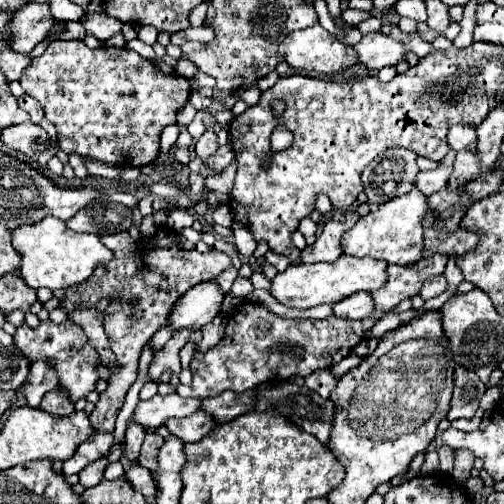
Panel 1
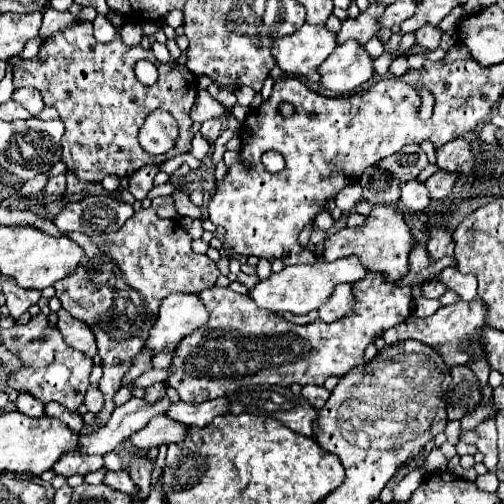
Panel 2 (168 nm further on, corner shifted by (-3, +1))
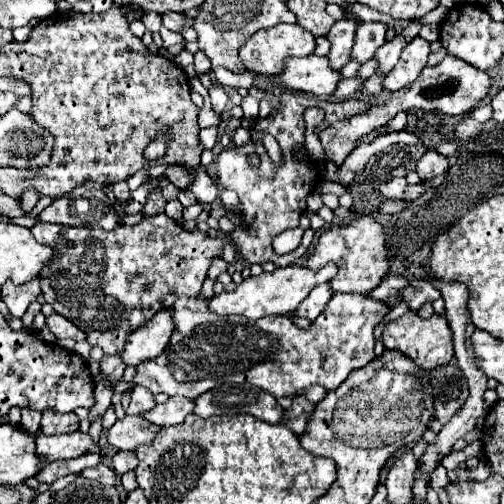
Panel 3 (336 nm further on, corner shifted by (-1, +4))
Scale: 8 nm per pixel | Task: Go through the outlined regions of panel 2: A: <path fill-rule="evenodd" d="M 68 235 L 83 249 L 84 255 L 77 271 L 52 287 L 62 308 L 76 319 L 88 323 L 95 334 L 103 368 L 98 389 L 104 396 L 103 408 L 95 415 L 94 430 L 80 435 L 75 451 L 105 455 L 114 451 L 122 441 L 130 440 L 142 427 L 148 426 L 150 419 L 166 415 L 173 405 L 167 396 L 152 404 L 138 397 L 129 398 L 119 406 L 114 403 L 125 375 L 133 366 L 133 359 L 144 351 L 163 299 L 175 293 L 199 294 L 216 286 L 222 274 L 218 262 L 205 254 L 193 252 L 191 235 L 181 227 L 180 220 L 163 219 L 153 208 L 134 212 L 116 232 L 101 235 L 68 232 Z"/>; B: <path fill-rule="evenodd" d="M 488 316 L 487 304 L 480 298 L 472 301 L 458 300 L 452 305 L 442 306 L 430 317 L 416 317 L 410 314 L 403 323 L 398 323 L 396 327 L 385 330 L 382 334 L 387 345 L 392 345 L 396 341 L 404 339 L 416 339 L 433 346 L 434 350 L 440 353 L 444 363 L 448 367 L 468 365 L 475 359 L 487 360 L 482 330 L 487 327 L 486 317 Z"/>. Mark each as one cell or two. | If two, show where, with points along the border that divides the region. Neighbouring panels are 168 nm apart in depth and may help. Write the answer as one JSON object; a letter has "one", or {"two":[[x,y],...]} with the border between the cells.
{"A":{"two":[[116,406],[108,420],[94,430]]},"B":"one"}

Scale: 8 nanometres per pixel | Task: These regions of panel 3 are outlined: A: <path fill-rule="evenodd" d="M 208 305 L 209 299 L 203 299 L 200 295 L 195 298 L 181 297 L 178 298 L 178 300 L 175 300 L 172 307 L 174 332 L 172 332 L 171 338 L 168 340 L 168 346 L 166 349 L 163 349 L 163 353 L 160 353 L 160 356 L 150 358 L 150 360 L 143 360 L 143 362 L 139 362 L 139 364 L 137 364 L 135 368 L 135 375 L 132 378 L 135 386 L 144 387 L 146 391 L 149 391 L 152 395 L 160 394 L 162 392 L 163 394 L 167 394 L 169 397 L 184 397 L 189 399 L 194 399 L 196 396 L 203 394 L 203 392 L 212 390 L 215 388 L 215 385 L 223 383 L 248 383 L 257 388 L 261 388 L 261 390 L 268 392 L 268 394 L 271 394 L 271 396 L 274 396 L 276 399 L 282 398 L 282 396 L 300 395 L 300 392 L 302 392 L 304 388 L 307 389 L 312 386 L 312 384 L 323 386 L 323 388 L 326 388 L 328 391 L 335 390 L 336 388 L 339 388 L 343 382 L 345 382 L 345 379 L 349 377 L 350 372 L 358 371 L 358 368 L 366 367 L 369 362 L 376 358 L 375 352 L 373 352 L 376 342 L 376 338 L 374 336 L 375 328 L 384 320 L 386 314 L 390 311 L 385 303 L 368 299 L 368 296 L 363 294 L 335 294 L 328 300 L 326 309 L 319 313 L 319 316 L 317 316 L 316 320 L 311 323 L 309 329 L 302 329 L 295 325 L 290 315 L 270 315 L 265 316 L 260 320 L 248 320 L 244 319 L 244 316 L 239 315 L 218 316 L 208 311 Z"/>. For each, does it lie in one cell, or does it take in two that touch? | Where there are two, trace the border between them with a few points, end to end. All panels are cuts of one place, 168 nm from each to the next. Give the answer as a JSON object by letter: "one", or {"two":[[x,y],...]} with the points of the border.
{"A":"one"}

